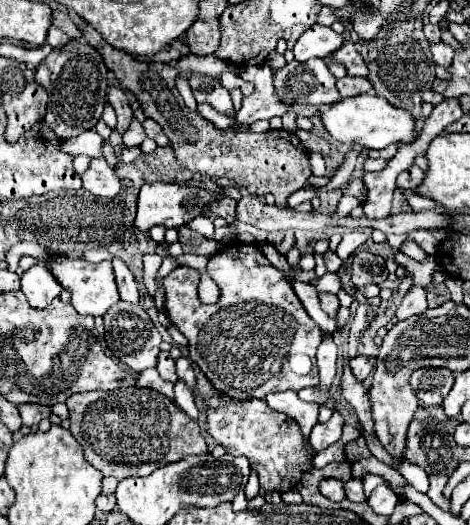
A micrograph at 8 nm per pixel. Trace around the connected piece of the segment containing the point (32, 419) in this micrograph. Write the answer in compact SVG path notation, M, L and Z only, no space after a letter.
M18 405L18 411L22 415L22 425L38 425L42 417L50 415L50 407L46 405Z

